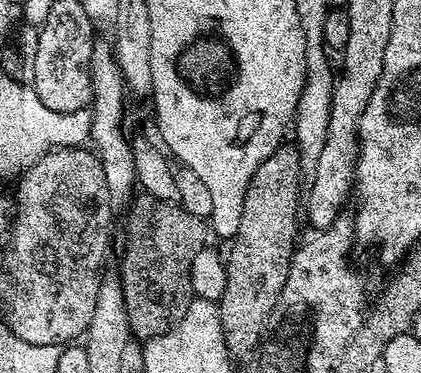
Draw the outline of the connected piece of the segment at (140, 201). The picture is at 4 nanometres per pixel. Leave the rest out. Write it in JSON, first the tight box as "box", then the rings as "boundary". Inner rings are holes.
{"box":[118,193,207,340],"boundary":[[[139,193],[127,207],[126,238],[122,260],[118,266],[118,273],[123,288],[125,308],[127,310],[130,330],[137,339],[149,340],[162,336],[170,328],[174,328],[184,318],[188,306],[194,299],[192,290],[191,268],[196,254],[207,245],[207,224],[201,216],[188,214],[181,205],[171,201],[152,198],[146,193]]]}

